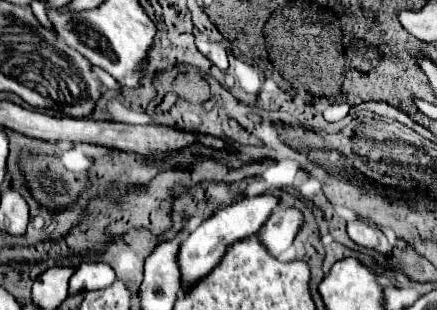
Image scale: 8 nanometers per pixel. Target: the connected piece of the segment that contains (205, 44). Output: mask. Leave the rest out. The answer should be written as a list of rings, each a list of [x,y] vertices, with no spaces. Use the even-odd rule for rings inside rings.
[[[205,37],[197,39],[197,49],[213,63],[217,65],[221,71],[227,69],[227,49],[221,43],[211,43]]]

